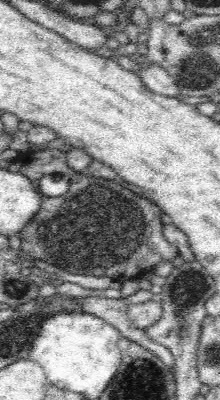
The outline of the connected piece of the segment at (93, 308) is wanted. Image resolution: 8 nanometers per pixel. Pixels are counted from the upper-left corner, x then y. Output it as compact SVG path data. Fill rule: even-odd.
M86 297L82 300L82 310L101 318L118 330L122 337L137 342L140 346L148 349L152 354L159 356L172 372L176 372L174 355L161 344L152 342L144 335L142 329L136 328L126 318L124 301L122 299L109 299L106 297Z

